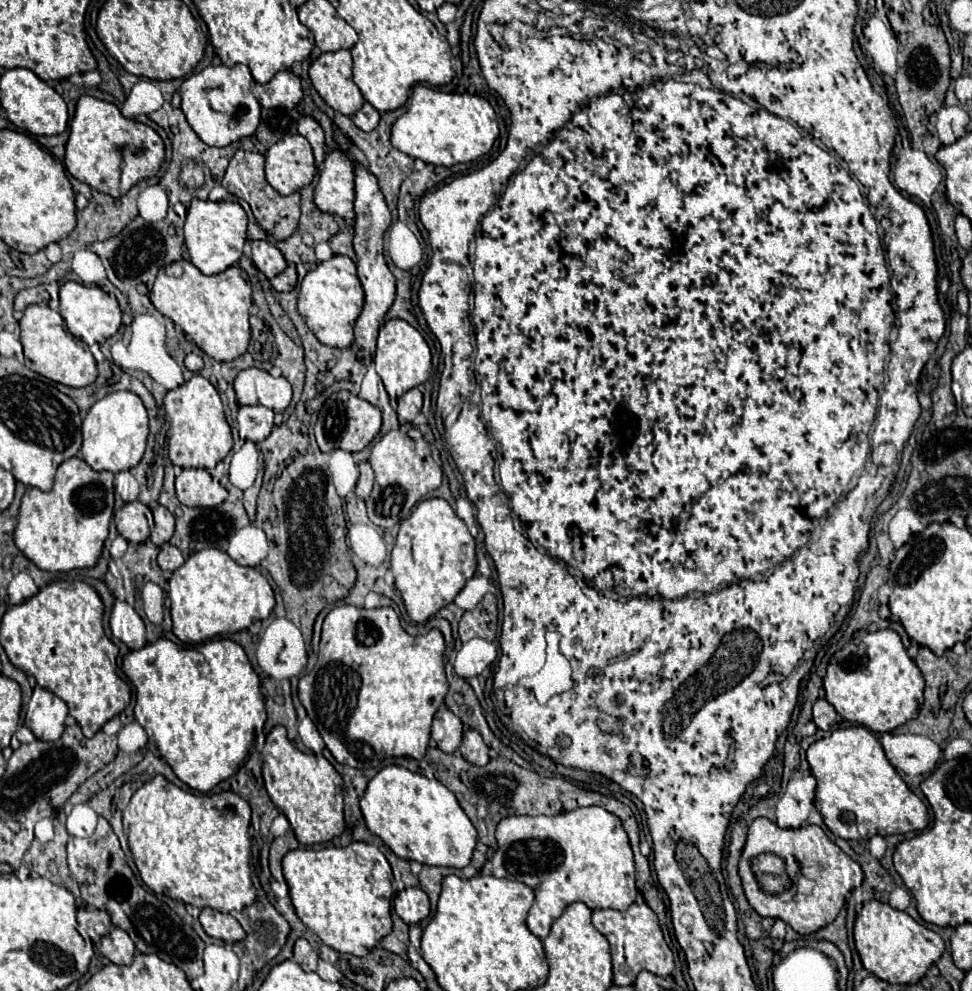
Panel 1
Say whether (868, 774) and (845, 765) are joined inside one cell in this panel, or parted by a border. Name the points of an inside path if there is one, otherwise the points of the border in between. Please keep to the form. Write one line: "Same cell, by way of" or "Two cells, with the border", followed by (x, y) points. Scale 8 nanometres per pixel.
Same cell, by way of (856, 768)

